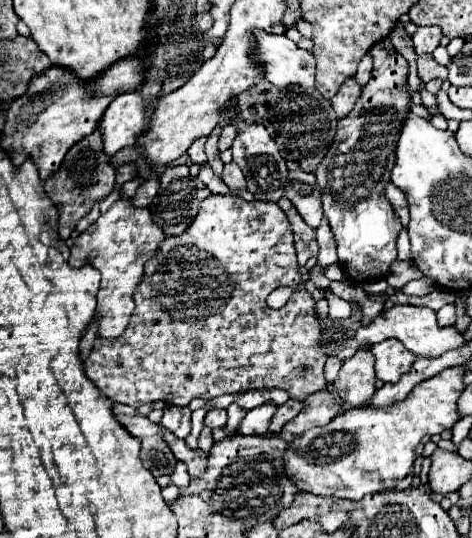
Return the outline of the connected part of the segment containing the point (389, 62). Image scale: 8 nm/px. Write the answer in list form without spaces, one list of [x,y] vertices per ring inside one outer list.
[[[382,43],[372,47],[370,55],[374,59],[372,77],[354,109],[338,121],[336,139],[340,139],[340,143],[336,141],[330,147],[314,173],[322,189],[324,215],[338,243],[338,261],[346,277],[354,283],[374,277],[380,267],[390,267],[396,259],[396,237],[402,229],[392,205],[378,191],[384,191],[390,181],[396,139],[410,111],[410,93],[406,85],[408,61],[398,51],[388,51]]]

